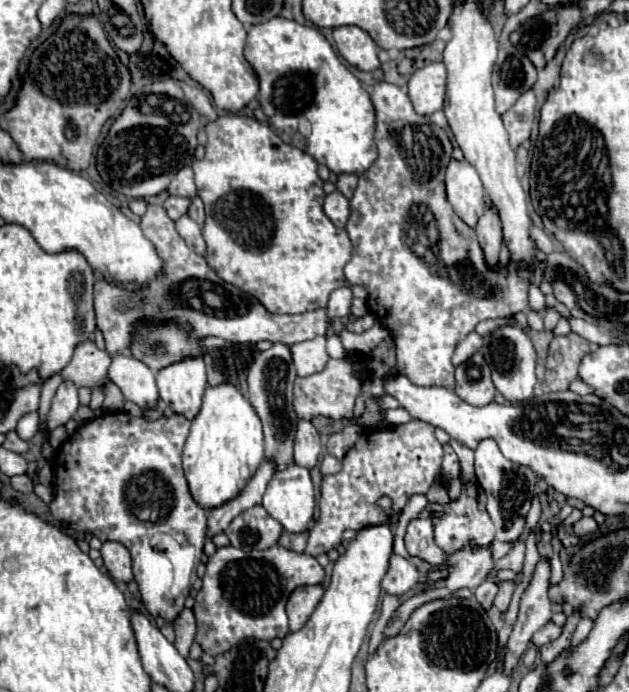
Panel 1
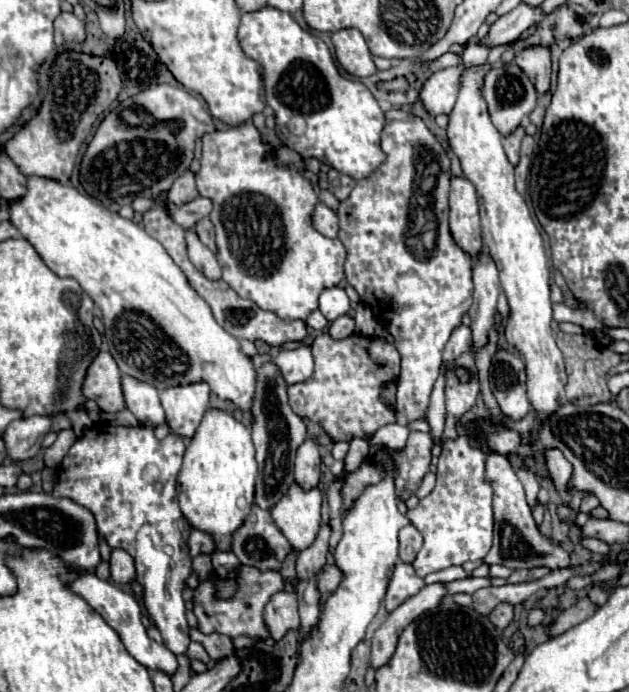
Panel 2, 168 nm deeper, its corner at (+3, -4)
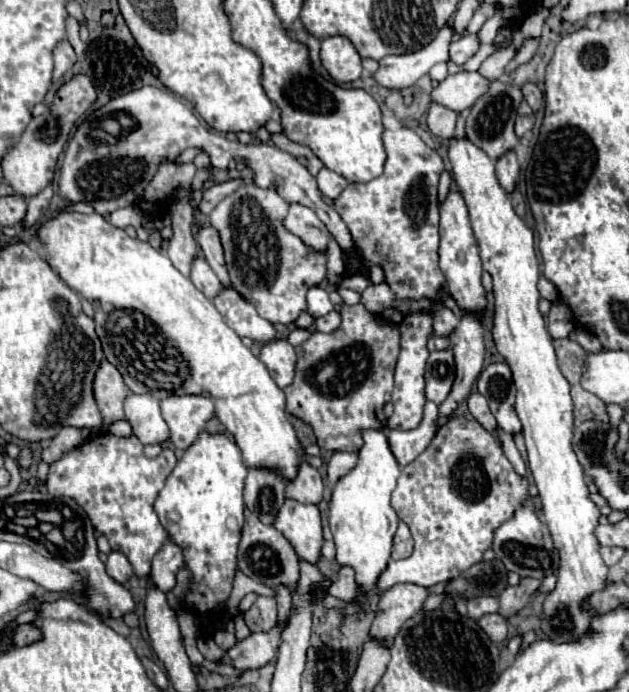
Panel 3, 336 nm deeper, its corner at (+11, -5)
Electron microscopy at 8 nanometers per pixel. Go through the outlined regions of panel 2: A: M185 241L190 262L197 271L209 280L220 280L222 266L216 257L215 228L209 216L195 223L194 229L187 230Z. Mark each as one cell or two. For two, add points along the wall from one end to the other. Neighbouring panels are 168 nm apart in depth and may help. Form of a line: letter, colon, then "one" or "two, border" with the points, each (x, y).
A: two, border (194, 229), (195, 235), (215, 254)

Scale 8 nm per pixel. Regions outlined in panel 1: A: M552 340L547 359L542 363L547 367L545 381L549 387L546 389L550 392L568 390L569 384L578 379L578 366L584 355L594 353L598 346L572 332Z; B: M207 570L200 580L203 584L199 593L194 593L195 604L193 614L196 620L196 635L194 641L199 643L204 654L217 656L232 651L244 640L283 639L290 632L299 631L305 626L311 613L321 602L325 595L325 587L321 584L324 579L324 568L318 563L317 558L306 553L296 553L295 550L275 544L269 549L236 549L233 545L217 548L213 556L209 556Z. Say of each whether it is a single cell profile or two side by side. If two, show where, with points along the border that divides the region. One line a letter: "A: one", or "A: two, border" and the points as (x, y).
A: one
B: two, border (320, 584), (301, 585), (288, 597), (285, 611), (290, 631)

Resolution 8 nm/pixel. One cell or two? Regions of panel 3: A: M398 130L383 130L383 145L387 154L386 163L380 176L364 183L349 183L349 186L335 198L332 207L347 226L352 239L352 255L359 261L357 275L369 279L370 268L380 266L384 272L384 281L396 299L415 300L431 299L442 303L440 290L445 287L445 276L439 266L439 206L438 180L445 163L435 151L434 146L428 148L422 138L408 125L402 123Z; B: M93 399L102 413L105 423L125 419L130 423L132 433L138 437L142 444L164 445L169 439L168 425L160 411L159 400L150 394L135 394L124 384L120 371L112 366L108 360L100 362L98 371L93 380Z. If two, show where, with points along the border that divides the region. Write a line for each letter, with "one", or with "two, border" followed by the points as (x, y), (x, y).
A: one
B: two, border (130, 391), (124, 398), (122, 405), (125, 418)

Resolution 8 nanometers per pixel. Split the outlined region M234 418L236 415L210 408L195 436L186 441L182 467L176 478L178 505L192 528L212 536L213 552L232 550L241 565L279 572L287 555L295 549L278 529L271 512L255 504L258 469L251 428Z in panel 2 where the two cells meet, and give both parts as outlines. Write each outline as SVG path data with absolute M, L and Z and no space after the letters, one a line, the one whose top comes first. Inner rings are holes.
M210 408L204 414L203 421L196 429L195 436L186 441L182 467L176 478L176 496L182 515L188 524L198 531L209 533L214 540L213 552L231 551L233 533L243 525L255 504L255 484L258 469L255 459L255 447L252 442L250 425L236 421L236 415Z
M256 504L252 505L250 514L243 525L233 533L231 550L238 557L241 565L256 568L259 571L272 572L281 571L287 555L295 551L282 531L278 529L271 512L260 509Z

